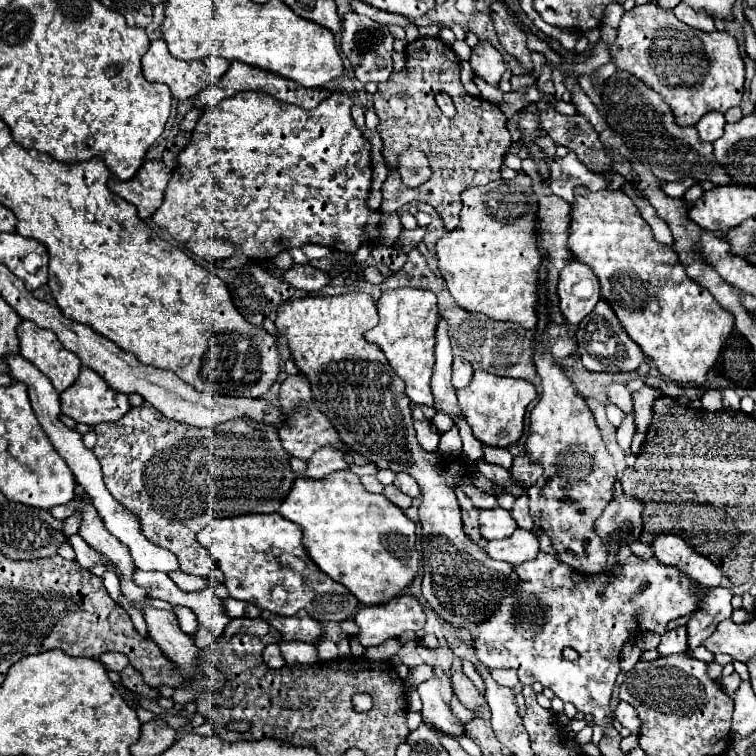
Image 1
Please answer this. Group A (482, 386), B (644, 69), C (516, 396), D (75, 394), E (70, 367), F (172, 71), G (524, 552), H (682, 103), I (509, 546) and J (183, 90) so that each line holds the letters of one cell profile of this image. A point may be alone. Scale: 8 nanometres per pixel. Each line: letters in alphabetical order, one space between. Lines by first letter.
A C
B H
D
E
F J
G I

